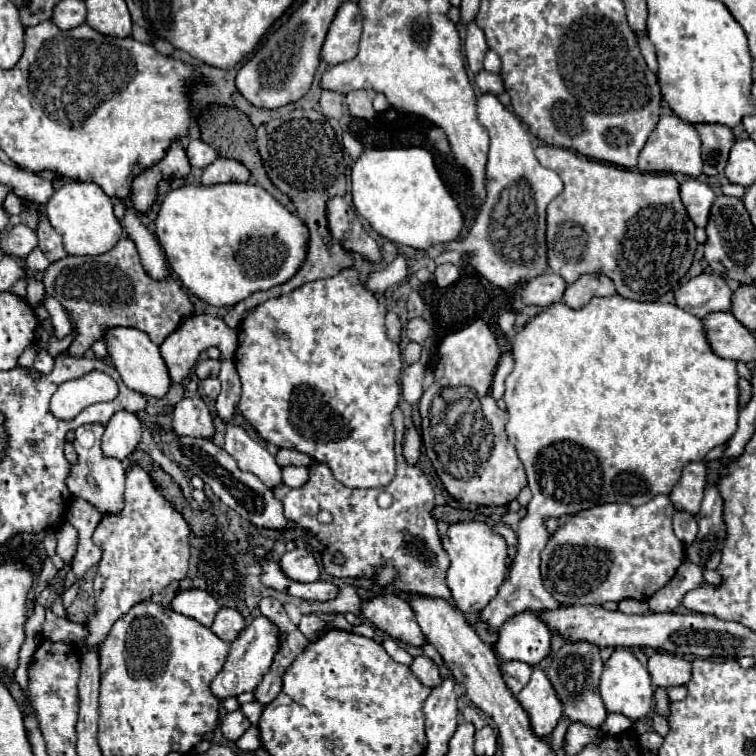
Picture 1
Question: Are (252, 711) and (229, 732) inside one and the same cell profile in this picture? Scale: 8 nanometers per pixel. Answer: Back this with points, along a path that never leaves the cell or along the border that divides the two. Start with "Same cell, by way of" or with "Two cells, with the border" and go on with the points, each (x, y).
Two cells, with the border (239, 708), (243, 711), (243, 714), (245, 714), (245, 716), (251, 721), (253, 729)

